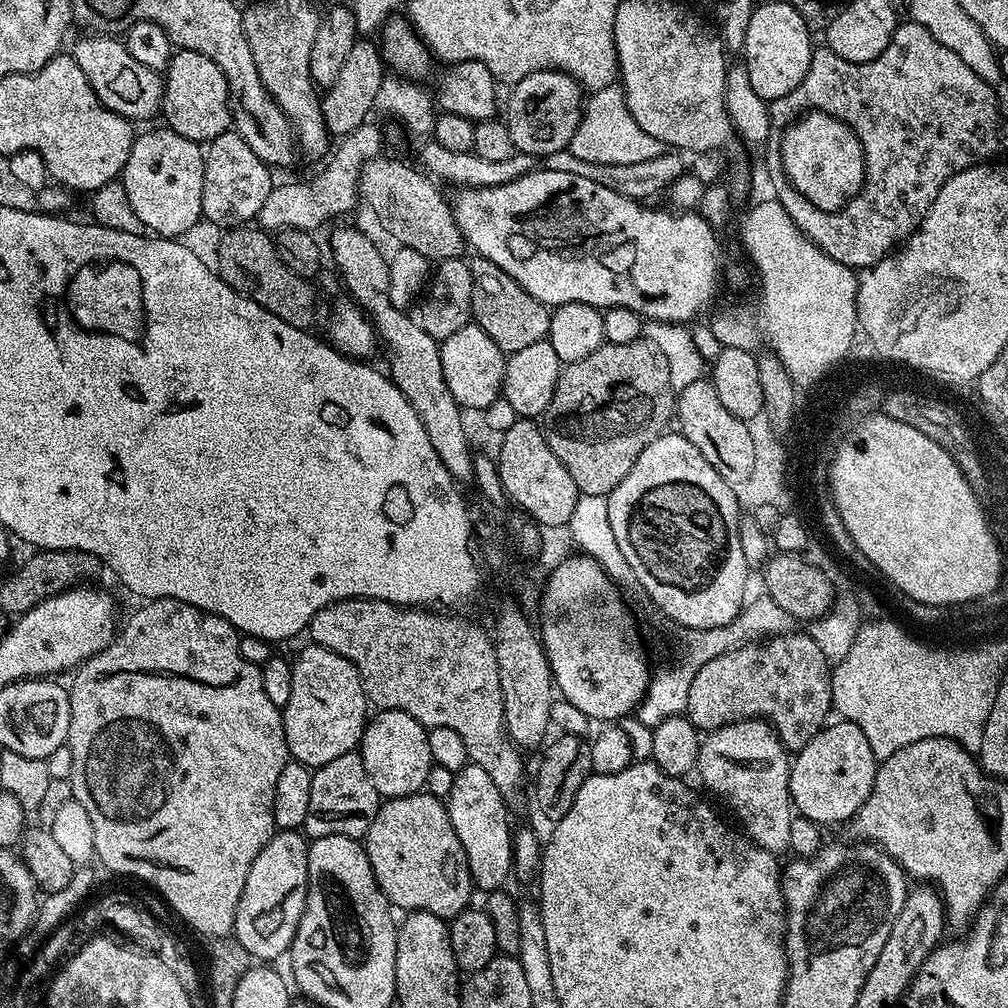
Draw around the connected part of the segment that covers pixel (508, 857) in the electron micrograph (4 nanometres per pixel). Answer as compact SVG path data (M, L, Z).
M468 763L463 770L456 773L454 790L450 790L446 807L450 814L450 822L454 826L454 834L458 834L458 842L462 850L466 850L466 862L470 866L472 883L481 893L487 894L503 889L504 884L513 875L512 842L513 829L508 829L510 809L502 798L498 786L494 786L490 774L482 770L482 766Z

